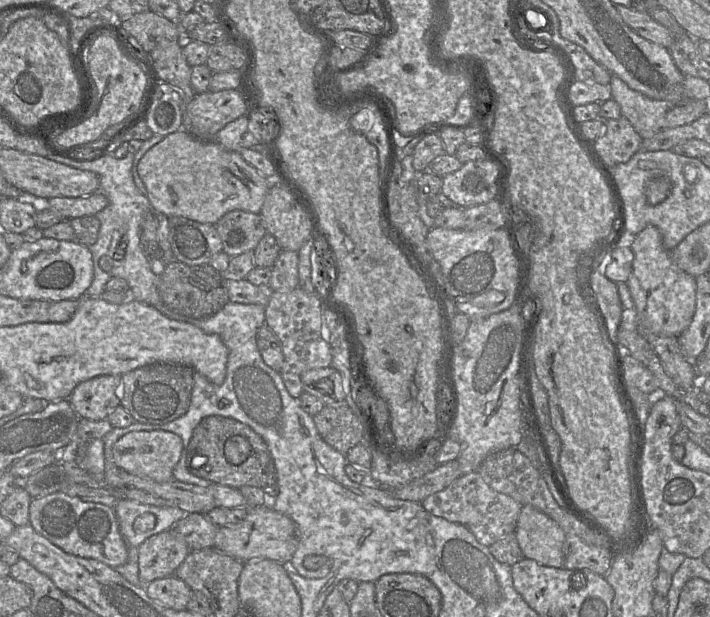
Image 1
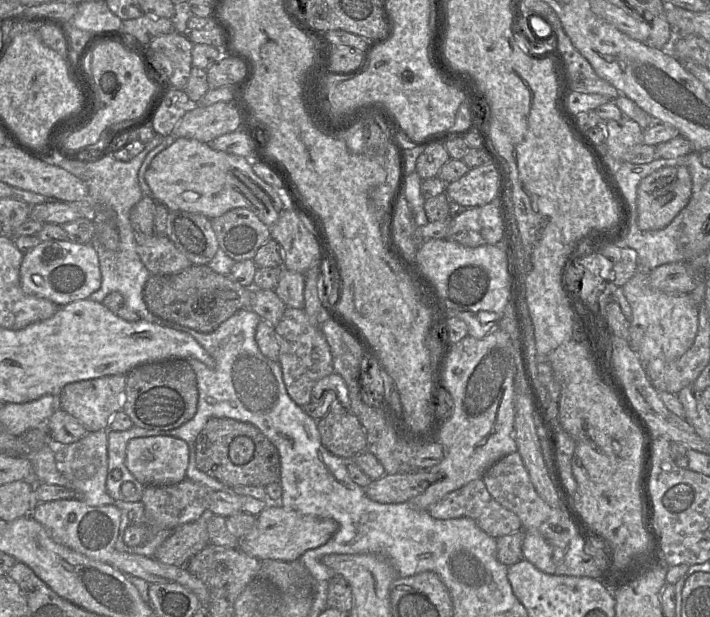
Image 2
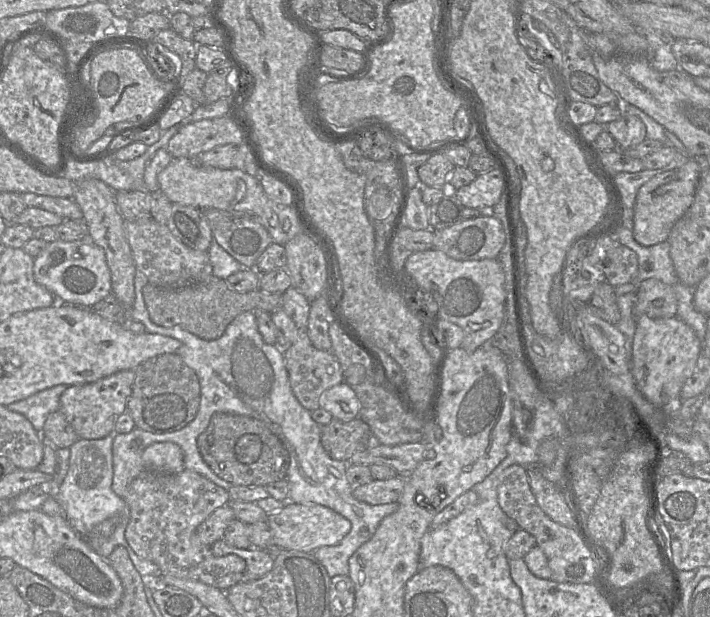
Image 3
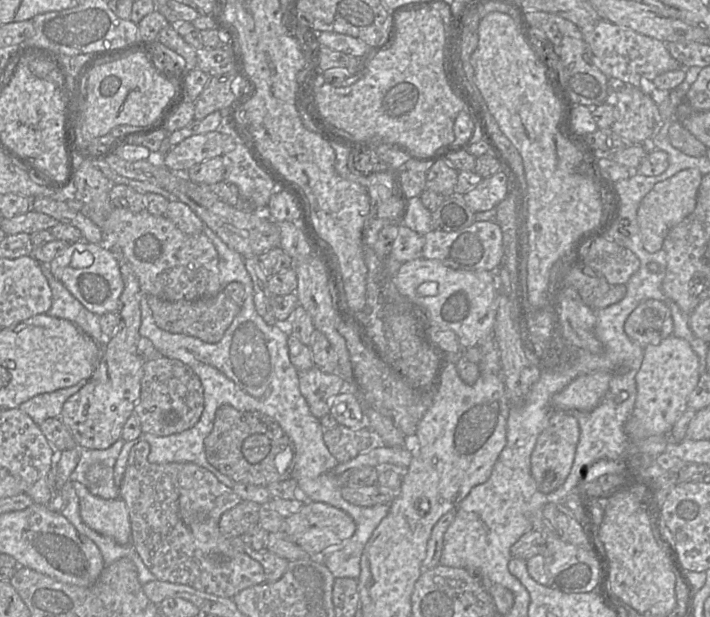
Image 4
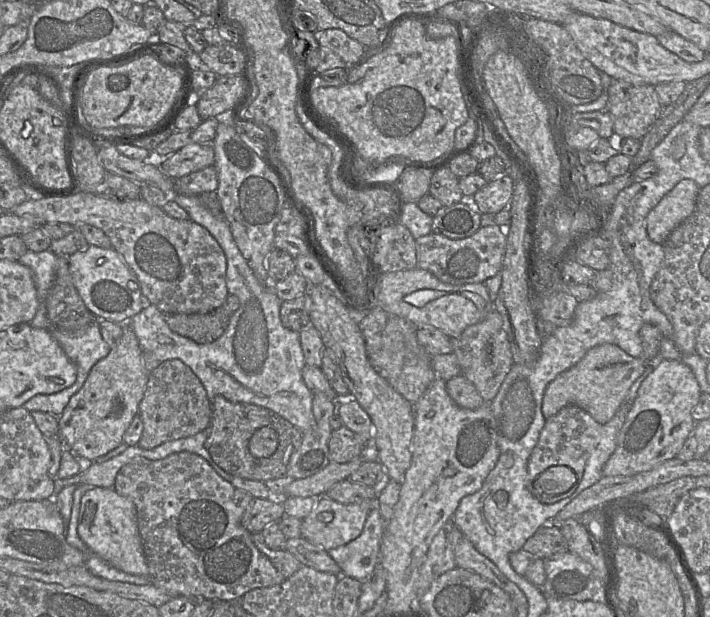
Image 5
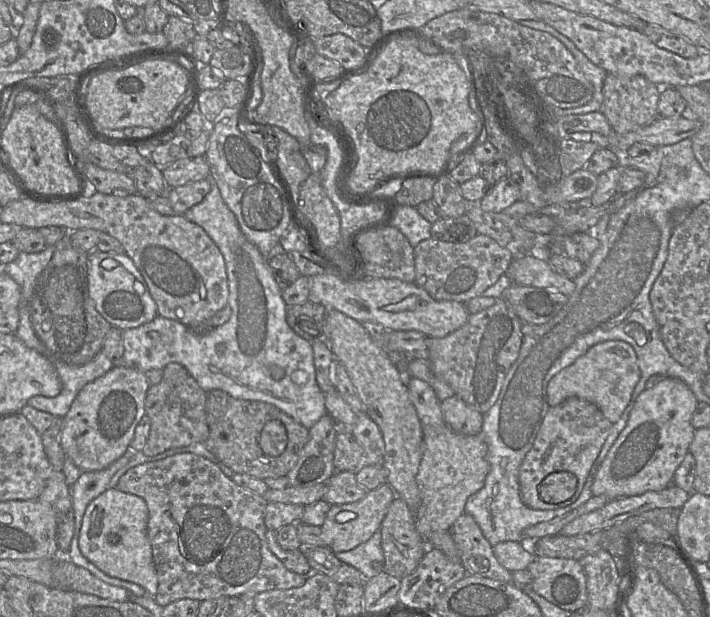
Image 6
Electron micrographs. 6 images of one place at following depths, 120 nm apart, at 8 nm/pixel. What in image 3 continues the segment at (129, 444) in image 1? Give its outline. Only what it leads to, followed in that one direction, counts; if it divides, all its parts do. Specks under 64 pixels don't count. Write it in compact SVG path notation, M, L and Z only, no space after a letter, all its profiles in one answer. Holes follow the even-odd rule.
M156 442L144 448L142 455L144 471L151 470L166 474L183 471L183 452L173 442Z

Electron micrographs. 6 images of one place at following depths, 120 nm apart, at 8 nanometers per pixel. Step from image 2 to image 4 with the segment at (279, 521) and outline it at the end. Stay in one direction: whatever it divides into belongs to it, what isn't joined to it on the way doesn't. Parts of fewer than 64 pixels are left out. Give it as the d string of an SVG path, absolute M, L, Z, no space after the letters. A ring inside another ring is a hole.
M323 502L305 503L295 514L284 519L283 531L311 557L320 557L326 549L340 549L353 536L356 524L353 518L339 508Z

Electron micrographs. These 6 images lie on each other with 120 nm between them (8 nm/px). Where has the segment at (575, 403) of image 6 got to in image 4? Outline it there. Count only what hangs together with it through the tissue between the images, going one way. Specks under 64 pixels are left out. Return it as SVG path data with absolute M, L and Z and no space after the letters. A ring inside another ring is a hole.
M556 411L547 428L539 435L531 455L531 473L538 489L549 494L563 485L567 479L579 442L580 428L574 412Z

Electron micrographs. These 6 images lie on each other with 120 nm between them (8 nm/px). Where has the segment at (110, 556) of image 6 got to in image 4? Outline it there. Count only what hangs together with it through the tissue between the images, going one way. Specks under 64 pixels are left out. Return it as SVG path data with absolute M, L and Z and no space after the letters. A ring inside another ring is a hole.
M72 482L72 486L79 498L80 516L83 522L96 532L111 537L120 545L131 544L131 522L126 503L121 499L103 499L89 492L78 482Z

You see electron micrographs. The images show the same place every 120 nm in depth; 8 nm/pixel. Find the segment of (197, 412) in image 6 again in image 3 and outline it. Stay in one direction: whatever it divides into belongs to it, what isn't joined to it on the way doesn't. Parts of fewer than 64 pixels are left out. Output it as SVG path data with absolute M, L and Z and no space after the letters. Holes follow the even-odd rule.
M175 353L154 356L135 369L132 393L127 401L127 411L135 426L152 433L179 430L191 422L200 405L200 384L193 369Z

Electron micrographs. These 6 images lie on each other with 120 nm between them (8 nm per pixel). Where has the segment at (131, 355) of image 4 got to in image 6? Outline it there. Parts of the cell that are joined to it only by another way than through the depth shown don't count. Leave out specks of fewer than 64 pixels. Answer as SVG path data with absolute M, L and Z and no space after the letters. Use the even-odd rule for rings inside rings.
M115 364L103 376L87 383L63 417L61 447L83 471L99 471L119 459L128 449L135 428L145 415L145 400L150 384L145 372Z

